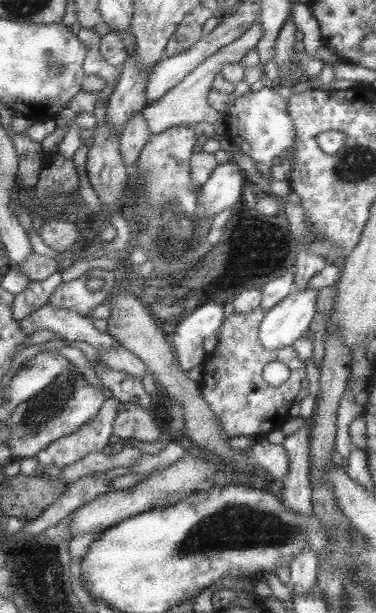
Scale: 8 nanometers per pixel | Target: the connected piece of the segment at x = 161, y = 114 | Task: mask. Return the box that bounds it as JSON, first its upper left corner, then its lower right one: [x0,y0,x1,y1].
[140,18,260,134]

